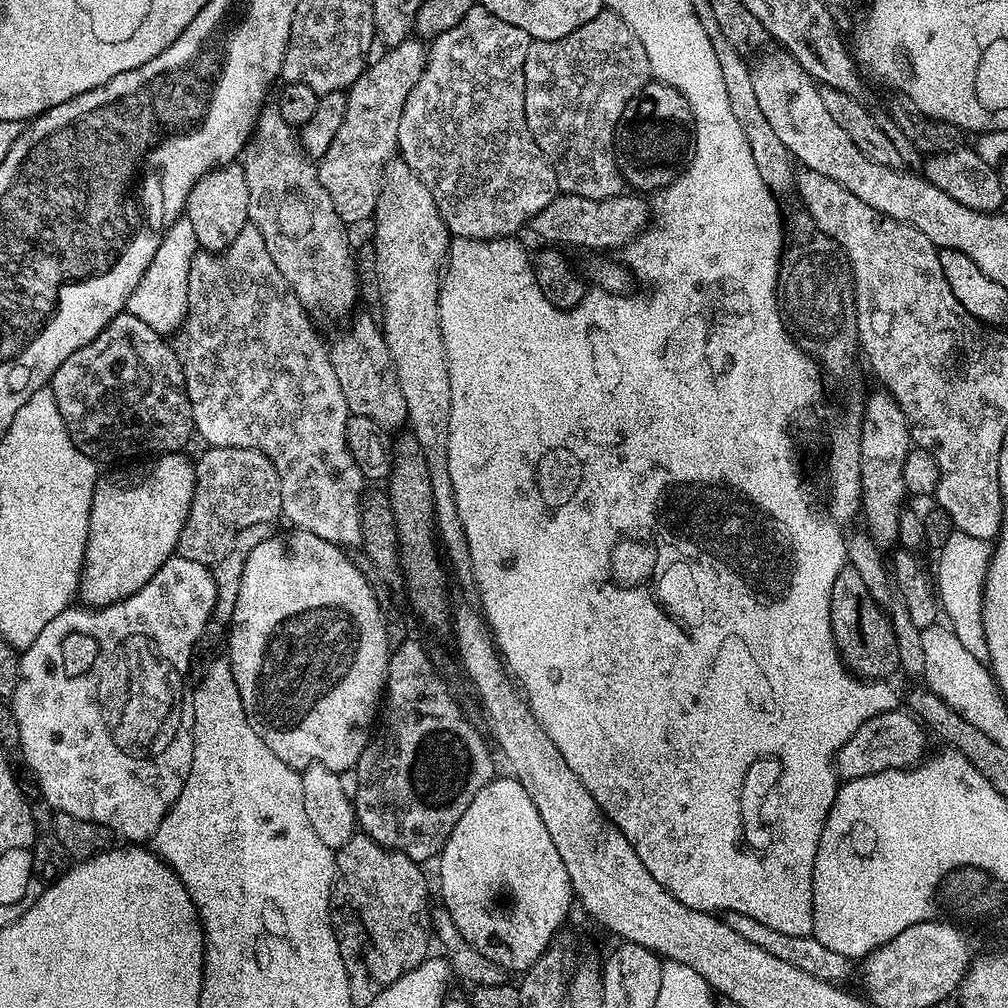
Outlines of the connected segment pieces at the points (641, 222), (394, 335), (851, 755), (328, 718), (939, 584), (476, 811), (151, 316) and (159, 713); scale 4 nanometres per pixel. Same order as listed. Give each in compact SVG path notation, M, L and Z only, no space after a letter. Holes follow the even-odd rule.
M558 194L550 202L550 206L545 206L542 210L538 210L538 214L534 214L530 231L536 236L541 236L544 242L552 246L569 244L572 248L623 250L631 240L635 240L648 227L649 223L649 201L636 194L621 194L605 200Z
M393 158L384 166L384 176L380 180L380 193L376 203L374 221L376 220L376 273L380 279L382 293L382 331L384 341L390 350L390 358L398 374L398 386L402 386L402 398L406 398L408 418L407 427L410 435L421 443L425 450L428 463L428 478L433 494L433 510L435 512L435 535L442 545L443 551L448 551L446 560L452 563L456 576L460 579L461 600L467 608L477 612L481 608L481 595L478 594L477 582L472 579L472 563L470 550L466 546L466 532L462 530L462 520L458 518L458 506L454 502L454 488L448 473L448 423L450 422L450 374L442 342L442 330L438 318L438 298L440 297L440 282L442 269L448 259L450 233L438 214L438 206L434 206L434 198L428 187L419 180L406 166L406 162Z
M883 712L858 726L856 733L838 749L834 771L841 781L846 781L866 778L870 774L878 774L891 768L911 769L925 759L924 747L928 744L927 739L929 737L924 725L911 712Z
M299 530L288 531L292 532L286 533L285 536L277 534L266 542L258 542L258 546L250 550L250 558L246 558L246 566L242 570L242 590L238 590L238 606L234 606L234 618L230 625L232 633L228 636L226 659L232 663L234 682L238 686L238 694L242 698L242 706L246 710L246 718L254 734L258 734L258 738L262 738L262 742L266 742L266 746L270 746L270 750L274 750L274 754L282 758L282 762L297 770L303 770L310 764L321 764L344 774L355 769L358 758L374 735L378 709L381 707L388 683L390 649L386 640L386 630L383 628L382 615L379 613L378 603L374 600L373 591L370 590L366 578L350 562L347 551L318 538L318 534Z
M953 530L946 546L938 550L940 556L934 564L934 583L940 602L940 611L947 627L951 628L958 642L974 654L974 658L988 660L986 630L984 629L984 583L992 561L993 545L987 540L970 538Z
M494 778L485 788L478 790L474 802L466 806L462 818L458 818L454 830L450 830L438 857L440 896L444 899L444 911L451 916L462 938L466 938L478 954L486 954L490 962L502 966L509 974L523 974L534 966L539 956L553 944L556 933L565 927L564 919L572 904L574 908L574 893L566 866L562 866L562 857L542 818L538 818L530 794L522 790L515 778L507 779ZM496 896L513 900L513 904L495 904Z
M187 218L175 220L164 232L162 242L150 262L150 266L132 291L130 311L134 318L142 318L150 330L161 334L179 333L188 315L188 286L192 274L192 261L198 245L194 226Z
M173 555L150 578L142 590L130 594L126 599L105 608L89 608L87 606L70 606L58 614L58 618L50 618L46 626L34 638L29 648L19 653L20 669L16 679L16 688L10 697L10 707L18 722L18 743L24 751L24 760L30 771L36 775L36 784L44 795L46 803L56 812L65 812L74 818L82 818L86 822L101 824L111 830L124 842L148 842L158 830L162 818L174 806L178 794L182 794L182 786L190 774L194 742L192 741L192 710L190 696L184 693L184 679L188 676L188 663L192 660L192 647L200 640L204 627L212 620L212 611L216 601L216 587L209 565L190 562L190 558Z

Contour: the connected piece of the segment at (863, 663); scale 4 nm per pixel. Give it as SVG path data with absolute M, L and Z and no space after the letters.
M850 566L844 567L838 574L838 578L834 578L834 590L830 590L830 622L836 649L840 651L840 658L849 672L865 680L881 682L887 681L892 678L888 676L898 672L900 655L898 654L896 635L892 629L892 621L886 615L885 609L877 604L874 598L870 598L870 590L866 590L858 570L854 570Z

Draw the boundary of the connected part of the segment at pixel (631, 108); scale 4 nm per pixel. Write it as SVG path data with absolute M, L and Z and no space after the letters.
M659 82L645 84L637 90L634 98L630 98L630 102L626 102L626 110L622 110L622 118L616 127L616 165L627 187L640 194L655 194L668 187L681 171L693 140L692 108L679 88Z

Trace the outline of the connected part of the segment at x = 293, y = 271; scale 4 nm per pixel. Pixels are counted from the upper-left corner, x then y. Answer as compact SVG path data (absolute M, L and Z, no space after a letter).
M274 106L260 109L256 126L252 130L248 143L244 146L242 163L246 174L246 194L250 194L248 219L262 234L274 266L300 299L305 312L320 316L344 316L355 304L358 304L358 264L354 259L354 248L348 245L346 225L340 219L334 202L320 181L317 165L302 154L297 133L293 125L282 119L282 114Z

